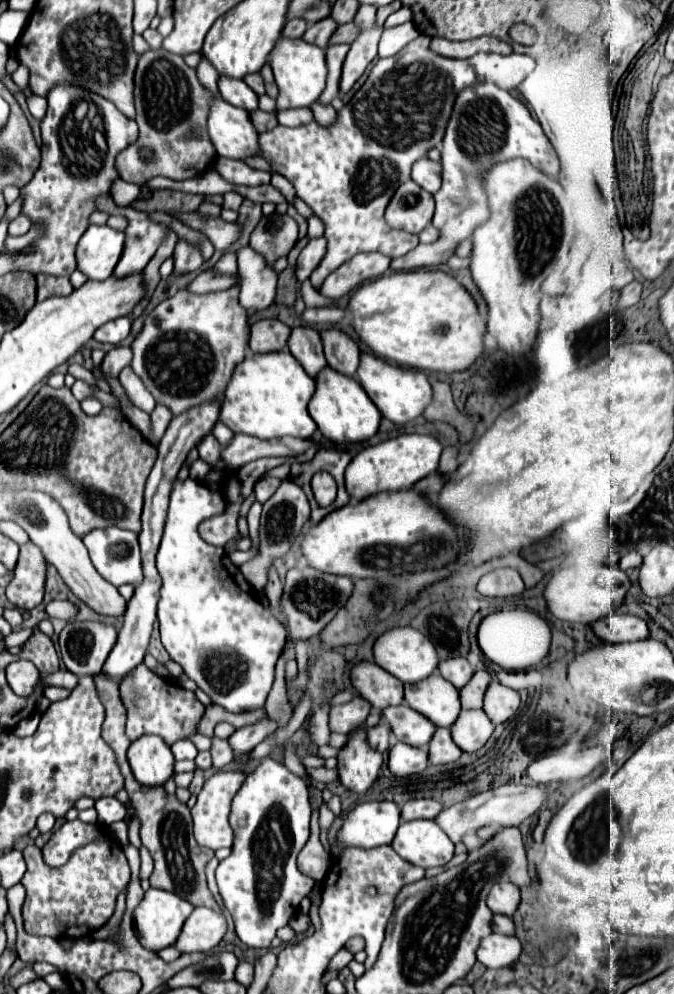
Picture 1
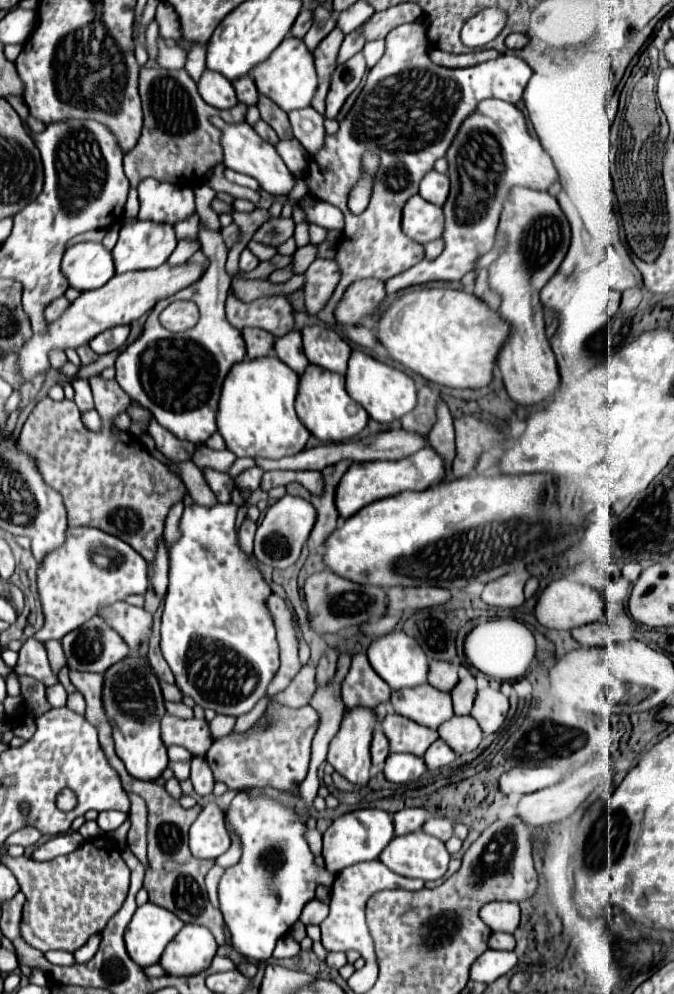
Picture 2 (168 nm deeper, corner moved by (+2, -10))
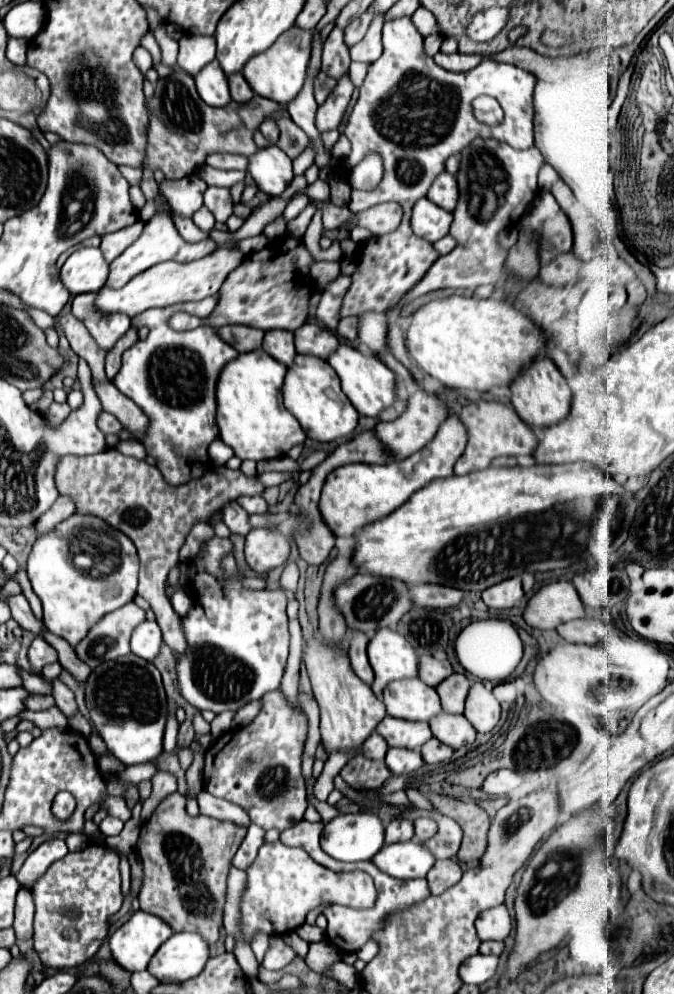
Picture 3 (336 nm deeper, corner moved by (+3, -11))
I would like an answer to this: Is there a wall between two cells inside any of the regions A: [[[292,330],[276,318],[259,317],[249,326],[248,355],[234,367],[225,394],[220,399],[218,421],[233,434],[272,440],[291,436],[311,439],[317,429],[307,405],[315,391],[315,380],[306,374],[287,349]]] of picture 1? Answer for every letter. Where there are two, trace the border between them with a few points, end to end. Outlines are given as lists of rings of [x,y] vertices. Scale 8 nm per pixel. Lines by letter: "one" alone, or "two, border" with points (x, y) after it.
A: two, border (287, 350), (269, 351), (263, 354), (250, 353)

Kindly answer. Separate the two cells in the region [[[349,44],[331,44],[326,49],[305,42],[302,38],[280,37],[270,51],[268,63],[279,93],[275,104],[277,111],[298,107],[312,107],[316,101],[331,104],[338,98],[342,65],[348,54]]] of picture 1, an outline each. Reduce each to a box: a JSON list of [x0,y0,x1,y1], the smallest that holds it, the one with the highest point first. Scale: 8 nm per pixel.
[[268,37,327,111],[318,44,349,104]]

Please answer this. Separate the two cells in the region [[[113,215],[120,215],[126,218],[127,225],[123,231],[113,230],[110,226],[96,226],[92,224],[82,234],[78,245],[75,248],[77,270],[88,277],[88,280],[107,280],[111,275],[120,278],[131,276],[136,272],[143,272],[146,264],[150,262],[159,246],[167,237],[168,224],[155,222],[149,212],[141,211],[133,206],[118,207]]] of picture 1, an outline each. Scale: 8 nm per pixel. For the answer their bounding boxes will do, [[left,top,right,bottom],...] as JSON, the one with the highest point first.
[[113,205,171,278],[75,224,124,280]]

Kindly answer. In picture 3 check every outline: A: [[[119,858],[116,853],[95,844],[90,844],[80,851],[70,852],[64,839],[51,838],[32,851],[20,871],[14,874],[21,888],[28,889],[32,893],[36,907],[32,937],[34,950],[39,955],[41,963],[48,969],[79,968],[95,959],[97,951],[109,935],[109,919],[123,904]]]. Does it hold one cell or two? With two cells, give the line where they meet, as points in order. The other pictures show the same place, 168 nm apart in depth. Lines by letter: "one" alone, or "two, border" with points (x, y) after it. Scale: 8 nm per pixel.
A: two, border (70, 852), (58, 858), (30, 889)

